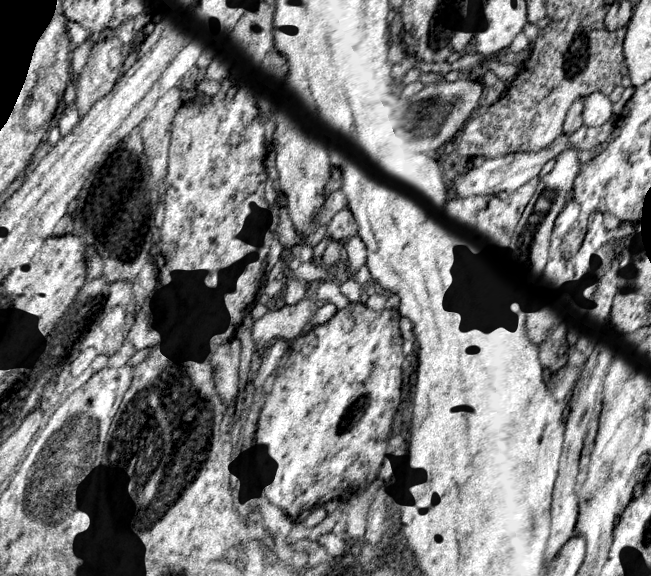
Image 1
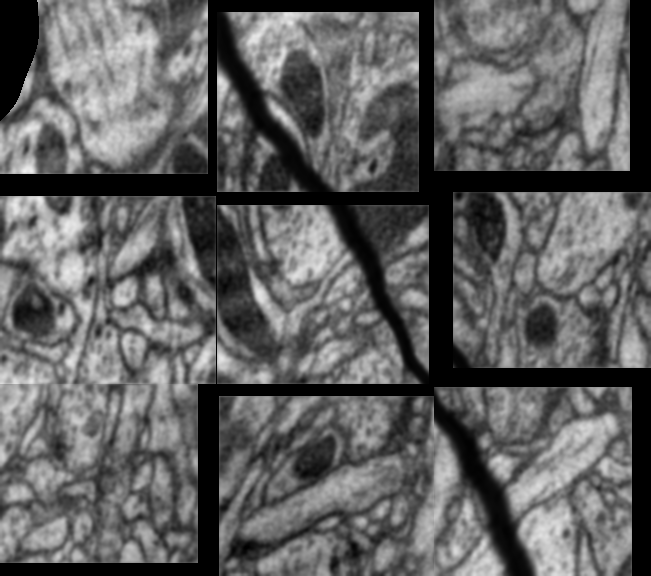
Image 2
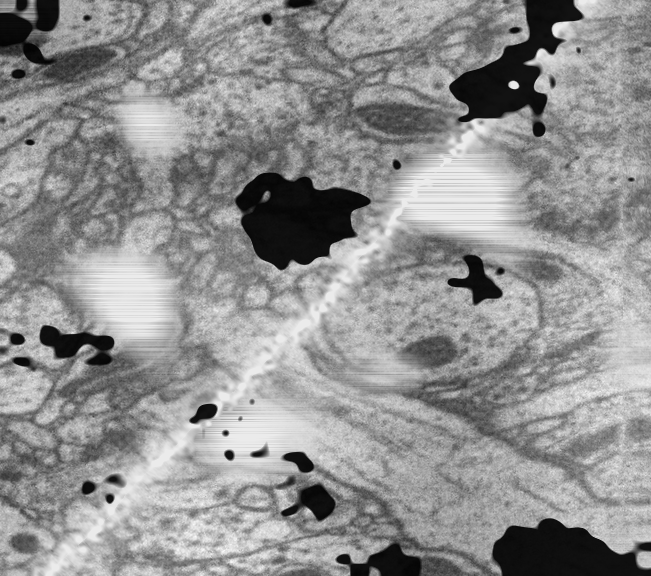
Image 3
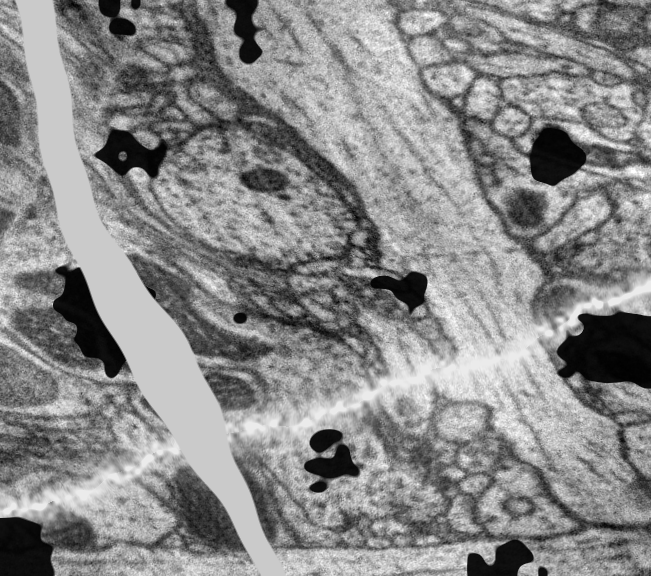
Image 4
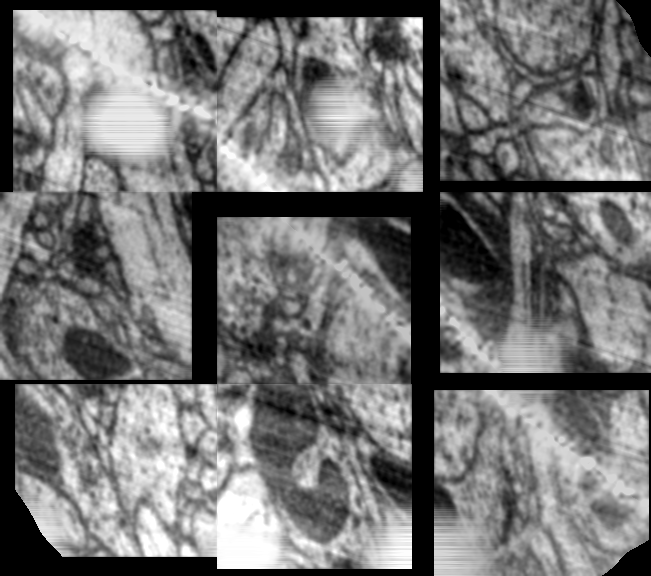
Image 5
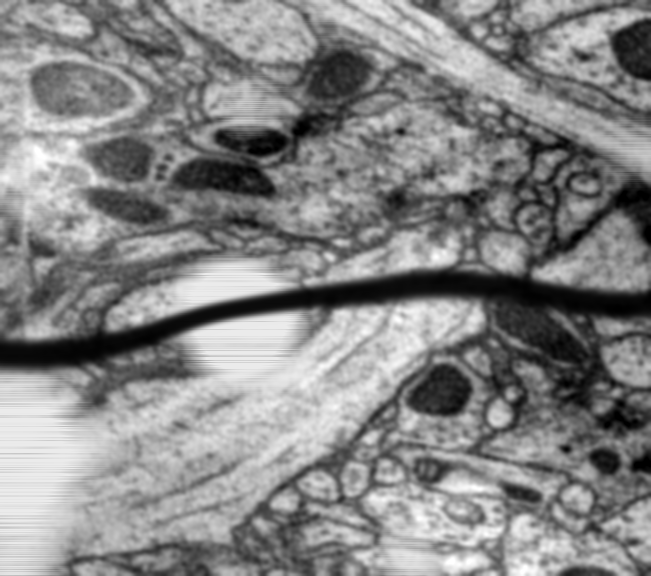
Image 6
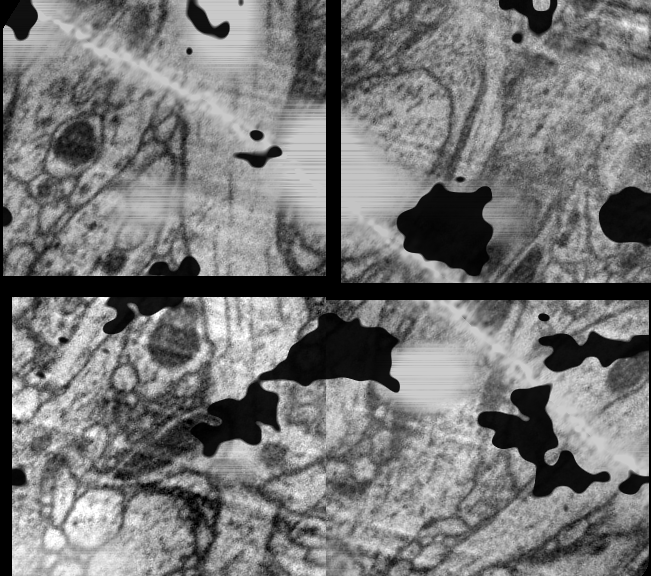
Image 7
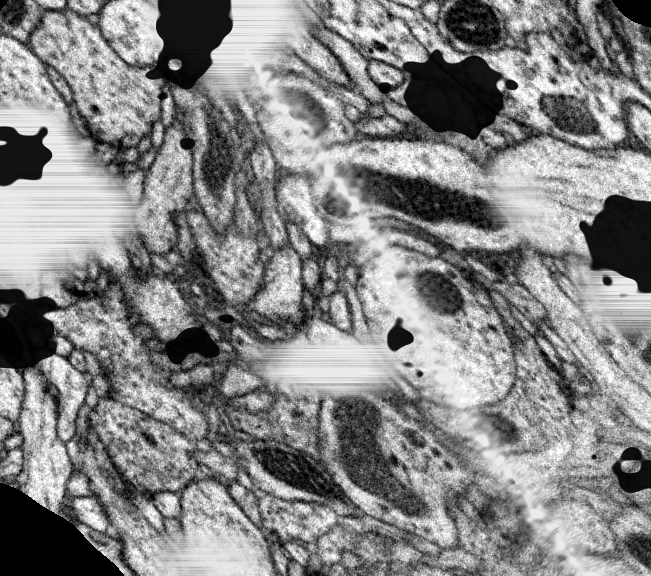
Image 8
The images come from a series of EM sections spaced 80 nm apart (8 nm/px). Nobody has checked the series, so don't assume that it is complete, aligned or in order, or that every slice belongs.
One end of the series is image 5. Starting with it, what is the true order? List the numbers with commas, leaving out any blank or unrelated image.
5, 2, 8, 3, 7, 6, 4, 1

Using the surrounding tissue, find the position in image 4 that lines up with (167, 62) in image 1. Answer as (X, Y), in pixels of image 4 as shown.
(351, 565)

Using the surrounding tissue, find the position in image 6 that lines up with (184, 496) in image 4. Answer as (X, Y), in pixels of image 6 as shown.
(309, 73)

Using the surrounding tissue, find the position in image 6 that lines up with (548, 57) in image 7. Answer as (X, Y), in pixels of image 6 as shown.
(27, 232)

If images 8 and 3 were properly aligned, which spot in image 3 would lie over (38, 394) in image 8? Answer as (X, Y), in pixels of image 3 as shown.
(143, 35)

